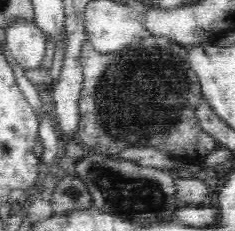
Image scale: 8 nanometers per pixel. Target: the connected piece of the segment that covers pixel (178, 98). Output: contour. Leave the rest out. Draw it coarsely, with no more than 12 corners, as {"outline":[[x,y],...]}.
{"outline":[[87,42],[74,137],[87,153],[155,146],[201,160],[217,141],[188,47]]}

